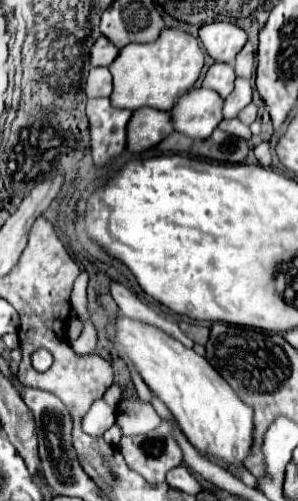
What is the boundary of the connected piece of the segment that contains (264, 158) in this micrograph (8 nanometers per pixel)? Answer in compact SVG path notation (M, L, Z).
M260 142L256 148L254 148L254 156L258 158L258 162L262 164L262 166L270 166L270 162L272 162L272 156L270 156L270 146L268 146L268 142Z

